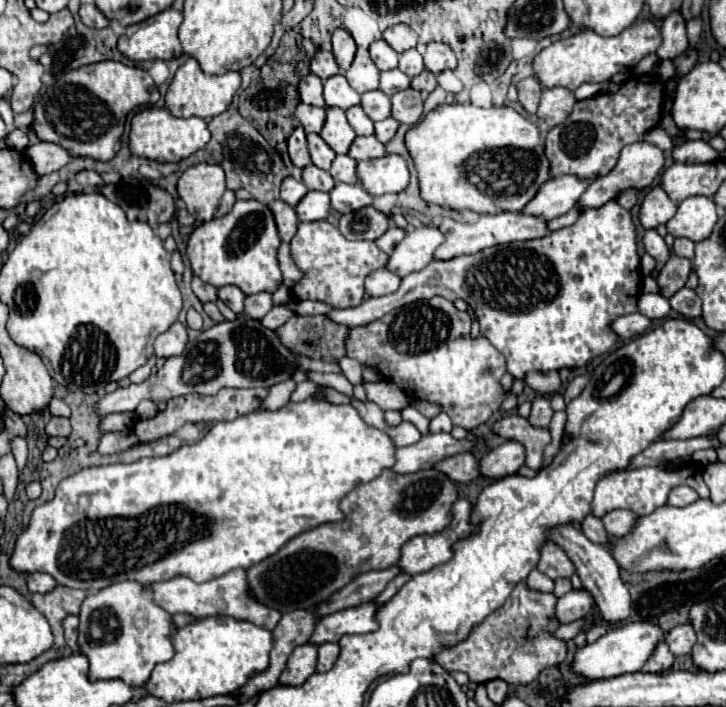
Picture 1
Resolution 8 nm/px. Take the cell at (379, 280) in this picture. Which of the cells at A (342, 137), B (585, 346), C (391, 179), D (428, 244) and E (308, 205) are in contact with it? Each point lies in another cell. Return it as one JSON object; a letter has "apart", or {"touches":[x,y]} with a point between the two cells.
{"A":"apart","B":{"touches":[386,294]},"C":"apart","D":{"touches":[393,272]},"E":"apart"}

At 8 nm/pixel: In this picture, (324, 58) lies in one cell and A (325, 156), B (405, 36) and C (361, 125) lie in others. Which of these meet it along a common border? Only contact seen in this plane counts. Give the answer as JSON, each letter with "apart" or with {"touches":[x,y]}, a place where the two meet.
{"A":"apart","B":"apart","C":"apart"}

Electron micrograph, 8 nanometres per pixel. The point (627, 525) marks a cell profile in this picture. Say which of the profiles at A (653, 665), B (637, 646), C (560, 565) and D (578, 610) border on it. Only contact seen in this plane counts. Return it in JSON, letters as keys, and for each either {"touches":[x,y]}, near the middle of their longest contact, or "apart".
{"A":"apart","B":"apart","C":"apart","D":"apart"}

